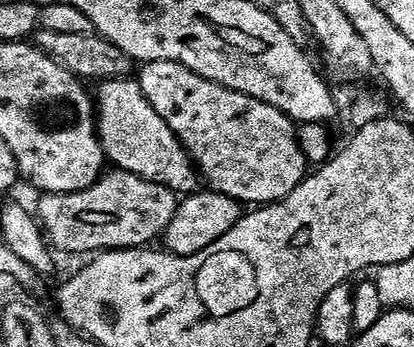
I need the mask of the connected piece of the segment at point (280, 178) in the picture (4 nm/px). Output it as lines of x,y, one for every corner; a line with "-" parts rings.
146,61
139,66
140,74
138,80
142,91
146,95
146,99
150,103
150,107
154,107
154,111
158,111
158,115
162,115
162,119
166,119
166,123
170,127
170,131
174,131
174,135
184,144
184,149
190,154
193,162
203,177
205,182
209,181
211,188
218,193
224,193
234,200
247,203
267,203
269,201
277,201
286,195
290,195
290,191
294,191
294,187
298,187
298,183
306,175
306,160
303,155
302,147
299,146
297,137
297,122
285,115
278,107
274,107
270,103
266,103
262,99
254,99
250,95
246,95
242,91
234,91
225,85
214,83
210,79
206,79
202,75
198,75
194,71
190,71
180,61

